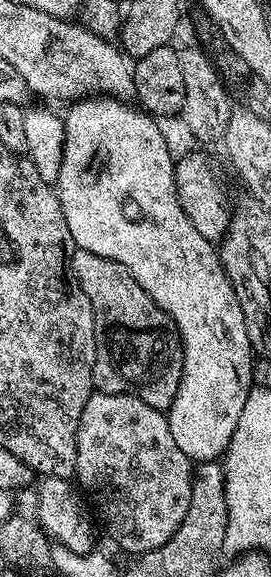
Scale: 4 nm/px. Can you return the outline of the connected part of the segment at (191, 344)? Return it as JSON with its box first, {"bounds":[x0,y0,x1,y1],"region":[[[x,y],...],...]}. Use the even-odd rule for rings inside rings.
{"bounds":[55,95,255,463],"region":[[[94,95],[84,99],[78,99],[68,106],[69,114],[64,114],[65,123],[65,151],[63,153],[63,163],[55,182],[57,197],[63,207],[63,219],[67,219],[67,231],[71,231],[71,239],[76,248],[83,251],[91,251],[95,255],[103,255],[103,259],[111,259],[119,263],[137,280],[139,287],[155,299],[155,303],[169,314],[173,321],[173,326],[177,328],[177,333],[181,337],[183,347],[183,375],[179,383],[179,391],[175,391],[175,399],[169,405],[167,416],[171,435],[175,438],[179,451],[187,455],[194,463],[202,461],[217,461],[229,447],[231,435],[235,435],[235,423],[239,423],[239,415],[243,412],[243,403],[247,403],[247,395],[250,389],[254,388],[252,379],[252,365],[255,360],[253,344],[247,339],[247,323],[243,319],[243,307],[239,307],[239,299],[229,282],[229,276],[221,265],[221,259],[214,242],[207,240],[191,224],[191,219],[179,207],[179,195],[175,191],[175,175],[173,166],[175,164],[175,153],[169,150],[169,145],[165,142],[165,137],[161,134],[161,129],[154,118],[146,115],[140,108],[124,101],[118,101],[116,97],[106,97],[104,95]]]}

